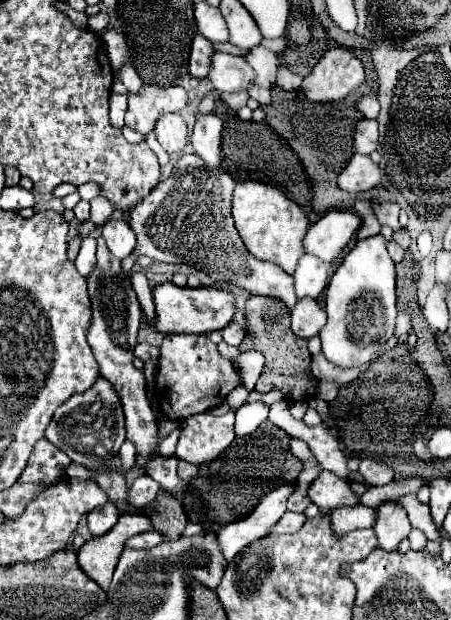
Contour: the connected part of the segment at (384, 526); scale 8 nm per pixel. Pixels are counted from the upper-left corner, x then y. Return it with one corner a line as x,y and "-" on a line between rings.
384,502
376,510
378,510
378,518
374,524
374,532
376,532
378,544
384,550
396,550
398,542
410,534
408,514
396,502

